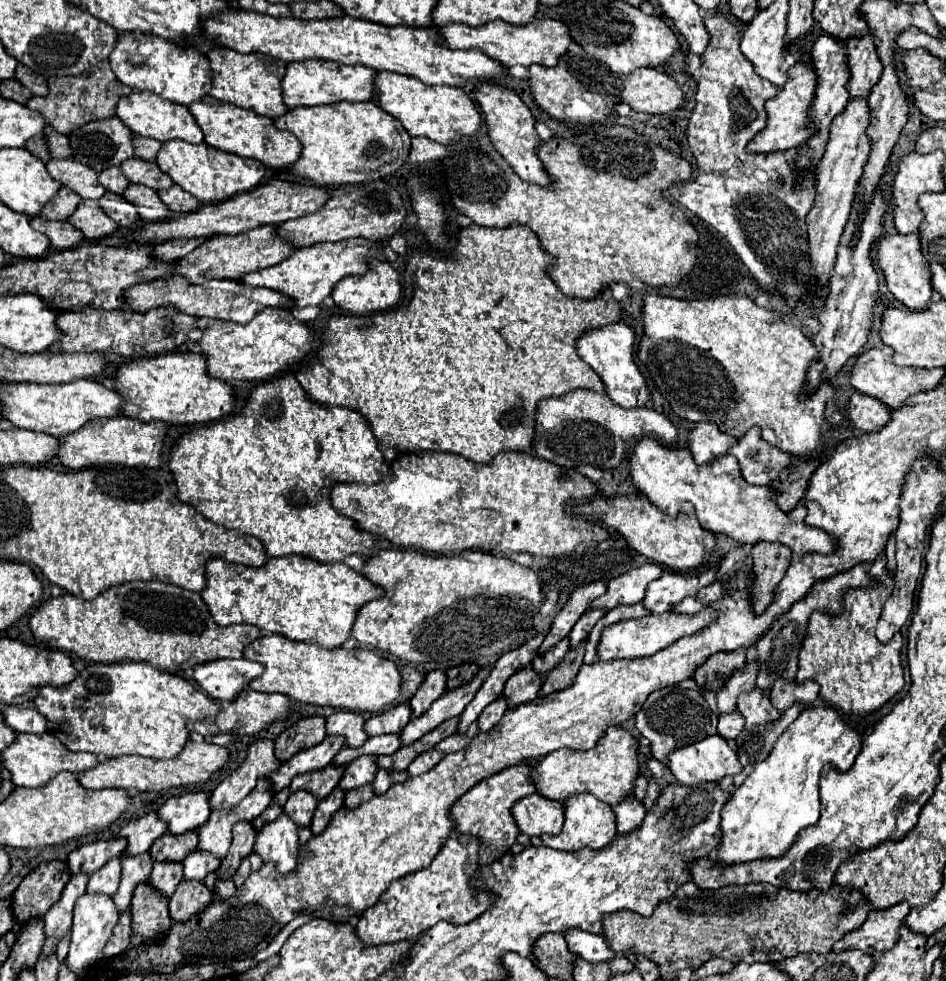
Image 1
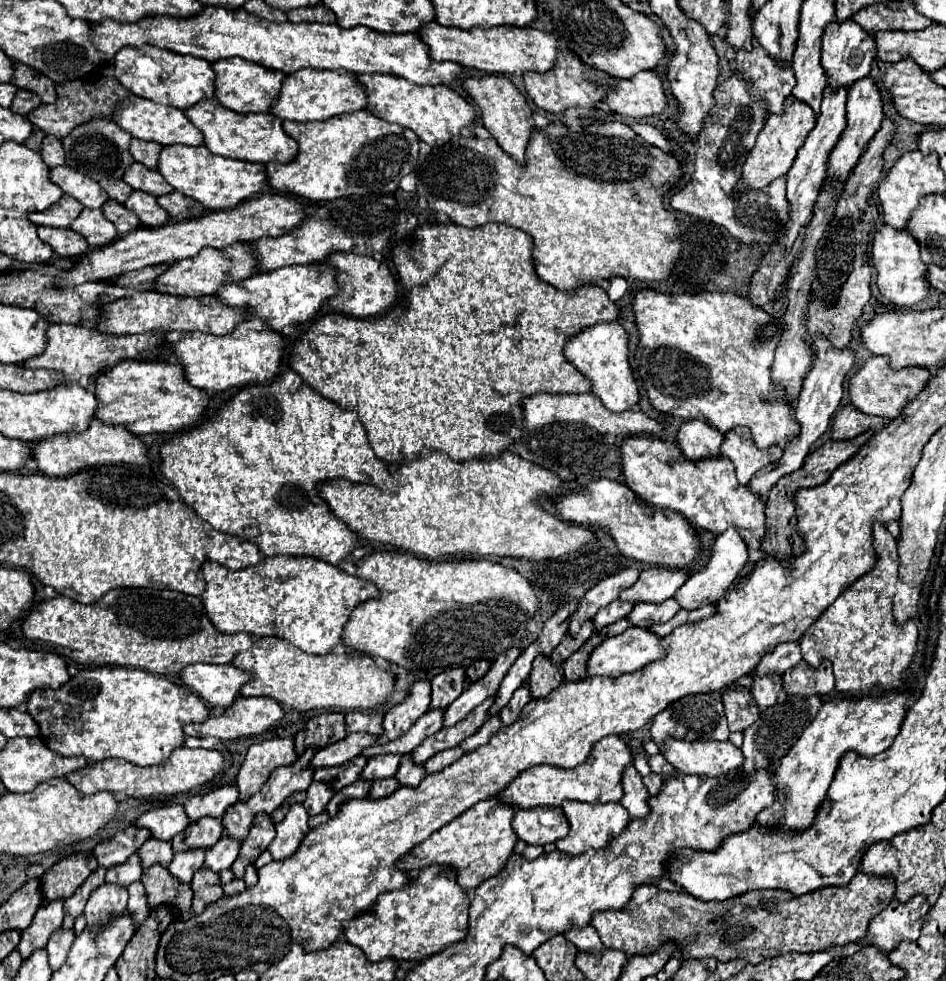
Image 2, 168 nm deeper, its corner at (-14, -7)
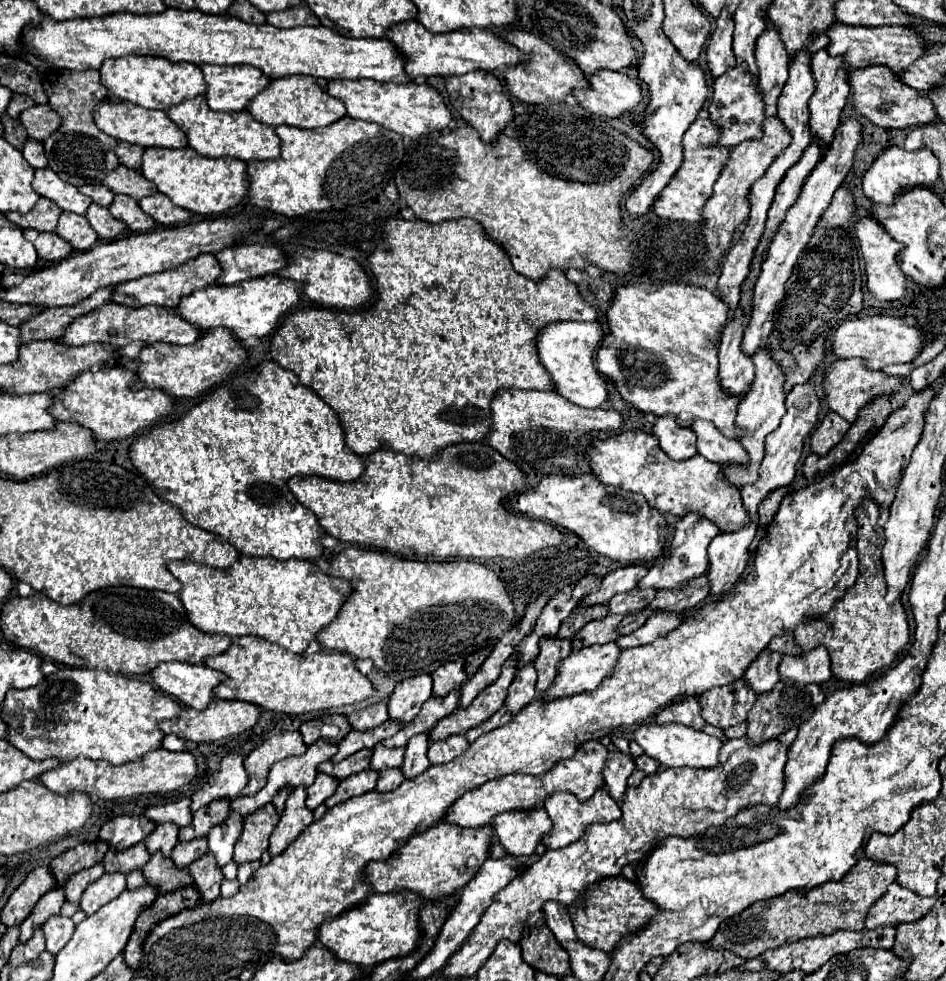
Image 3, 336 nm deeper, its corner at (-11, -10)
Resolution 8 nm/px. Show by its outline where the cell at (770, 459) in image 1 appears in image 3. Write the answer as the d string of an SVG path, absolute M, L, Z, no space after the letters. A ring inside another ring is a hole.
M694 420L690 428L698 436L698 454L706 460L718 464L748 464L746 450L734 438L728 438L722 432L718 432L712 422Z

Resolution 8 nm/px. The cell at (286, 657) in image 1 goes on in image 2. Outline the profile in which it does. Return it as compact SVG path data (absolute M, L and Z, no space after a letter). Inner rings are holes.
M263 637L255 645L233 659L233 665L253 673L253 679L241 687L245 697L271 697L283 705L291 705L297 711L309 709L347 709L347 711L371 711L383 707L393 695L395 677L375 665L369 655L307 655L285 639Z

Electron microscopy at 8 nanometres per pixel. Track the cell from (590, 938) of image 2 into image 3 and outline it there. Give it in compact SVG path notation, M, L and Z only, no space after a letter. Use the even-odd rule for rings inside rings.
M550 900L548 904L544 904L542 910L546 914L546 924L558 942L578 940L574 934L574 928L572 928L572 920L570 920L570 916L562 904L556 904L554 900Z

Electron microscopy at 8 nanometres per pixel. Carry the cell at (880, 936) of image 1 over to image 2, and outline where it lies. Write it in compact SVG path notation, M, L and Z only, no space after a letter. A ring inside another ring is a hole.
M923 895L899 903L893 899L887 909L883 909L875 921L869 923L869 933L865 939L857 941L861 945L873 945L883 953L891 953L899 943L913 943L919 939L929 903Z

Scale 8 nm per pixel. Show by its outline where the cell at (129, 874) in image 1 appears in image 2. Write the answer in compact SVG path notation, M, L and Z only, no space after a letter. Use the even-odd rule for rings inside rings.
M149 839L141 849L139 849L139 859L141 859L141 867L149 869L151 865L163 865L169 867L171 859L173 859L173 851L171 851L171 843L169 841L157 841L157 839Z

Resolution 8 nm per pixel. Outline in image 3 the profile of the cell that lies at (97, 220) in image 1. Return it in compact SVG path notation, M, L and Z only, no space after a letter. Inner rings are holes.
M72 212L60 214L60 220L58 220L58 226L54 232L58 236L62 236L64 240L68 240L72 244L72 248L78 252L92 248L98 240L96 232L92 228L88 228L88 220L84 216L72 214Z

